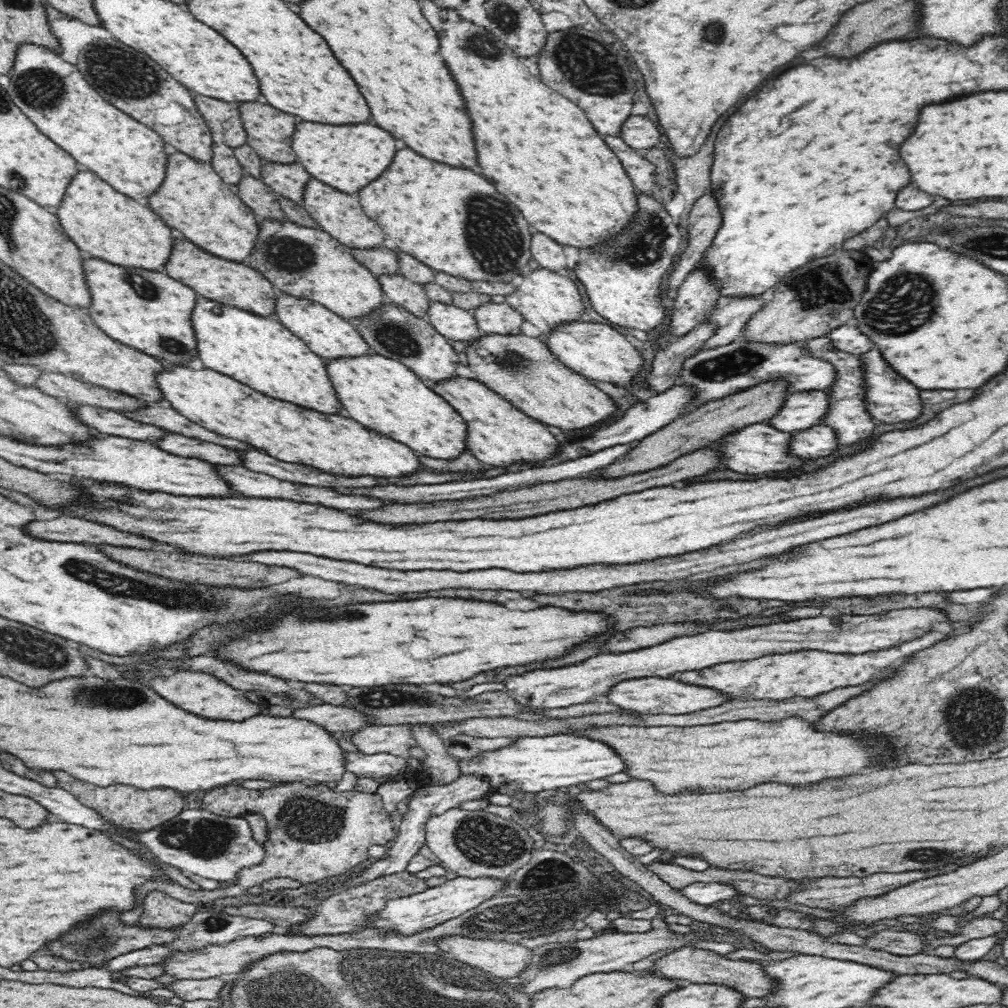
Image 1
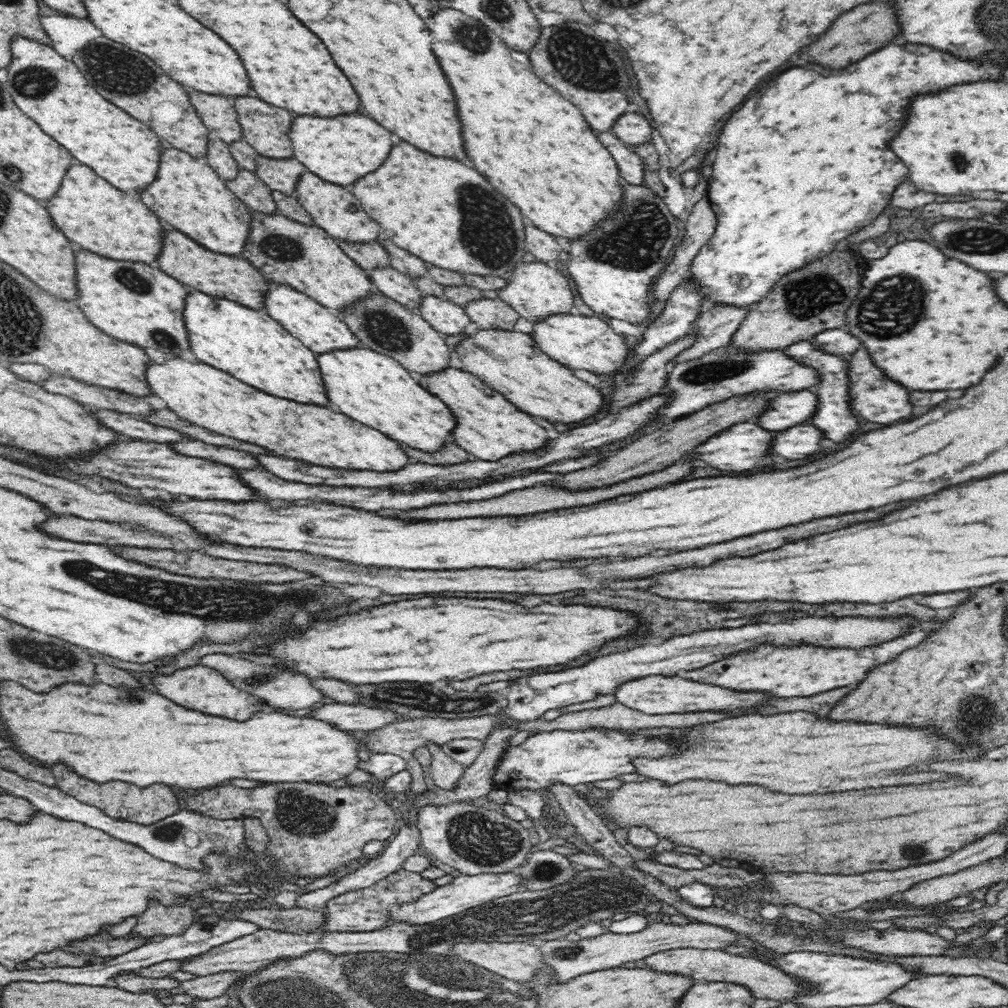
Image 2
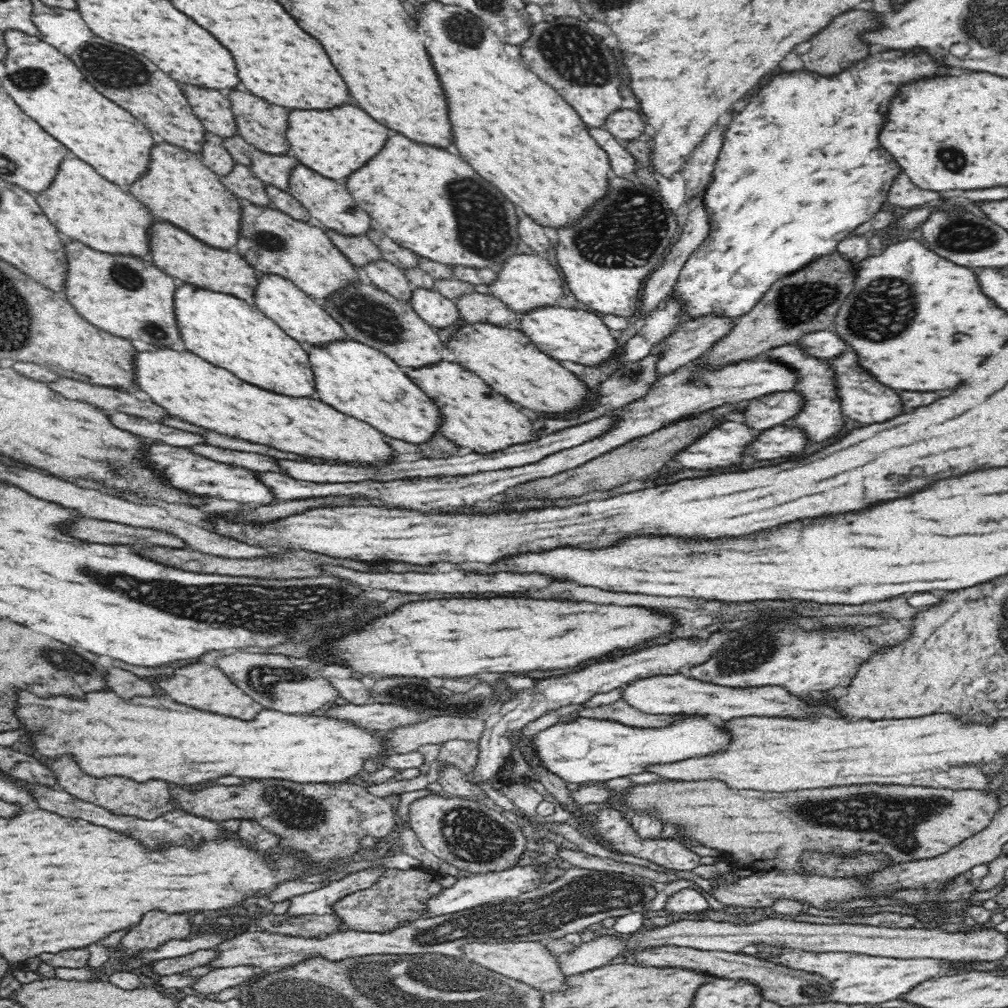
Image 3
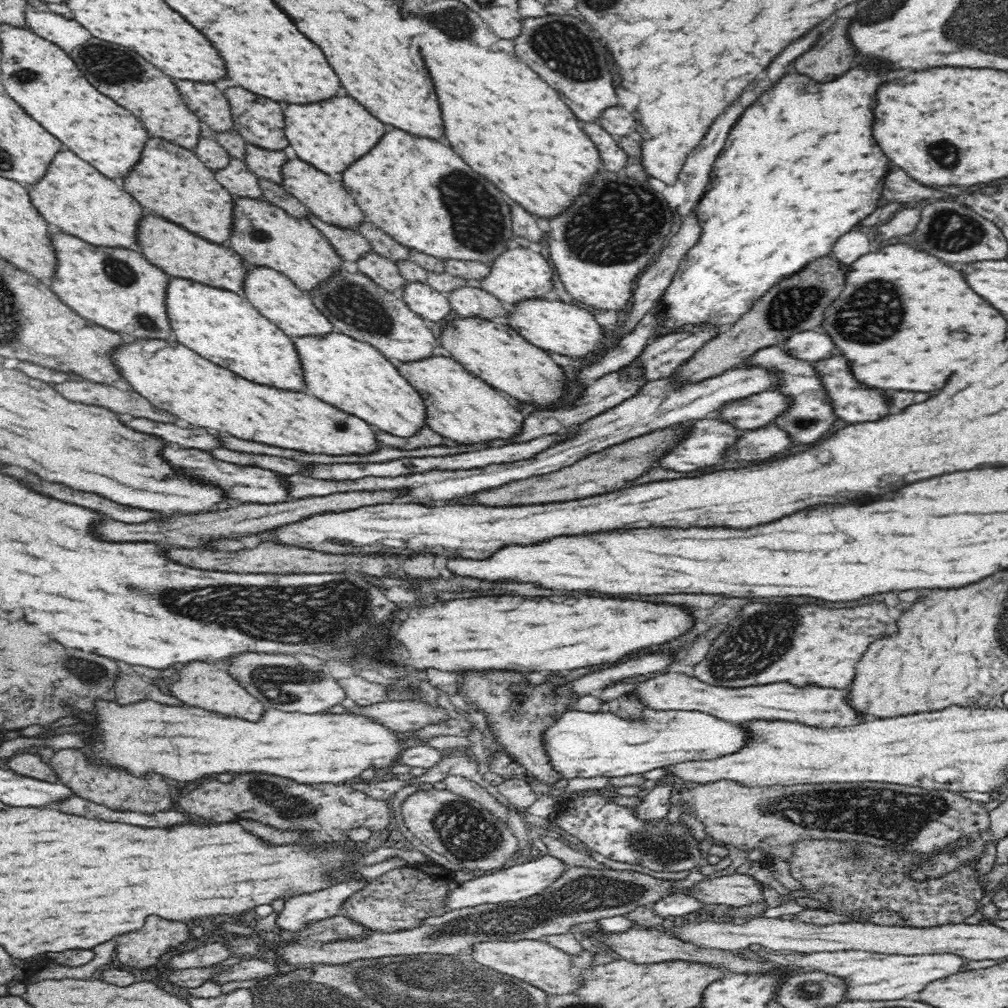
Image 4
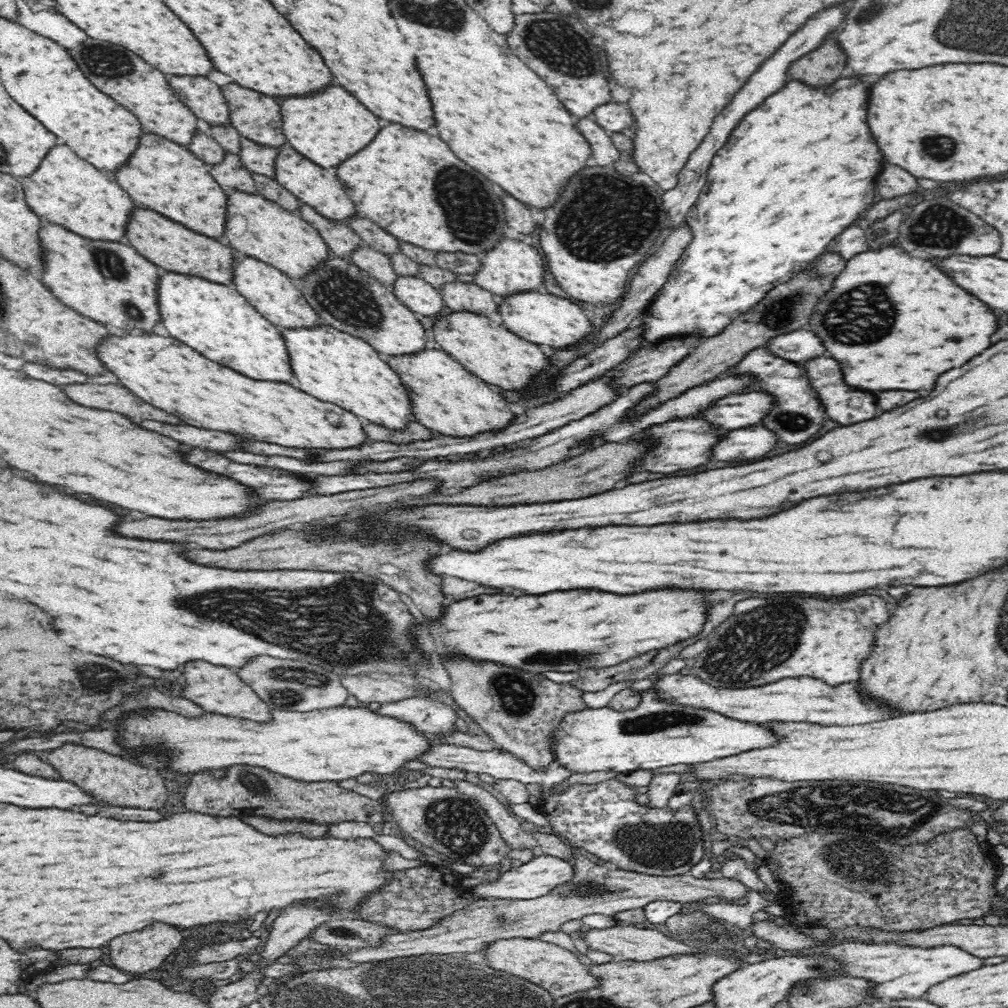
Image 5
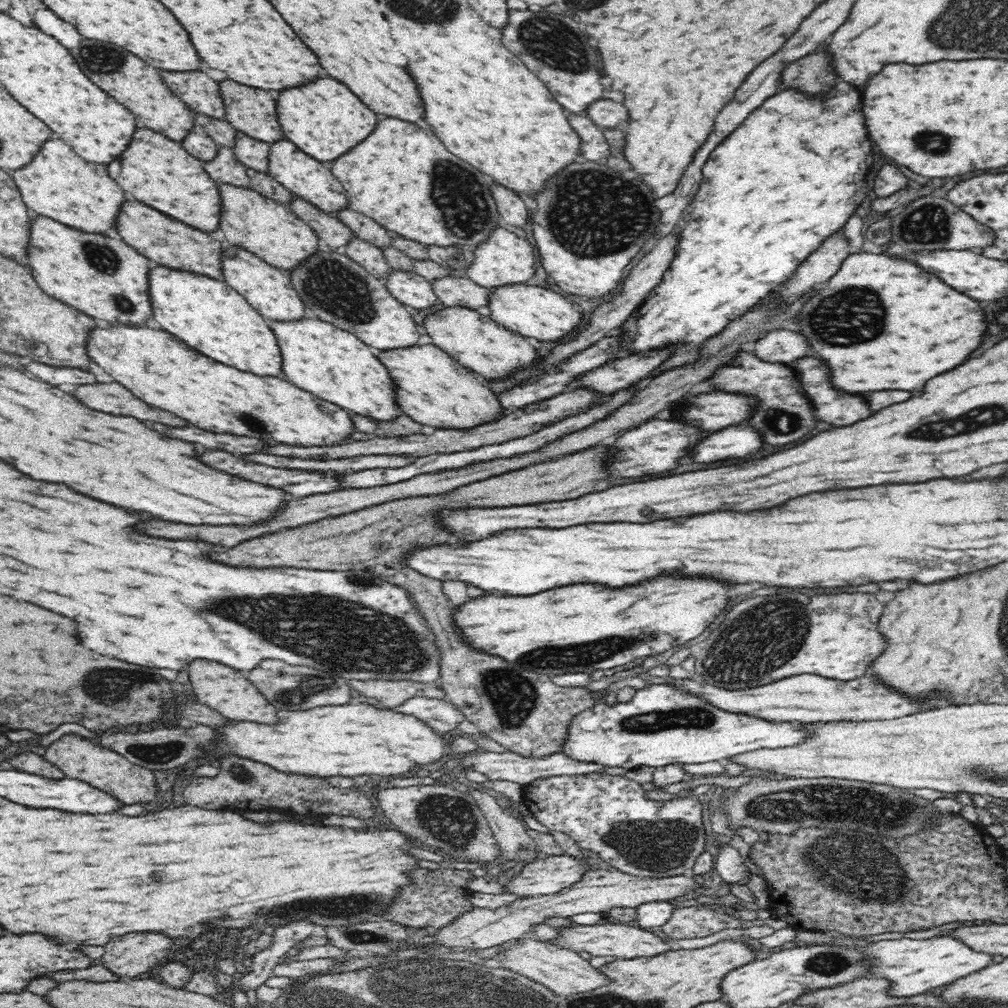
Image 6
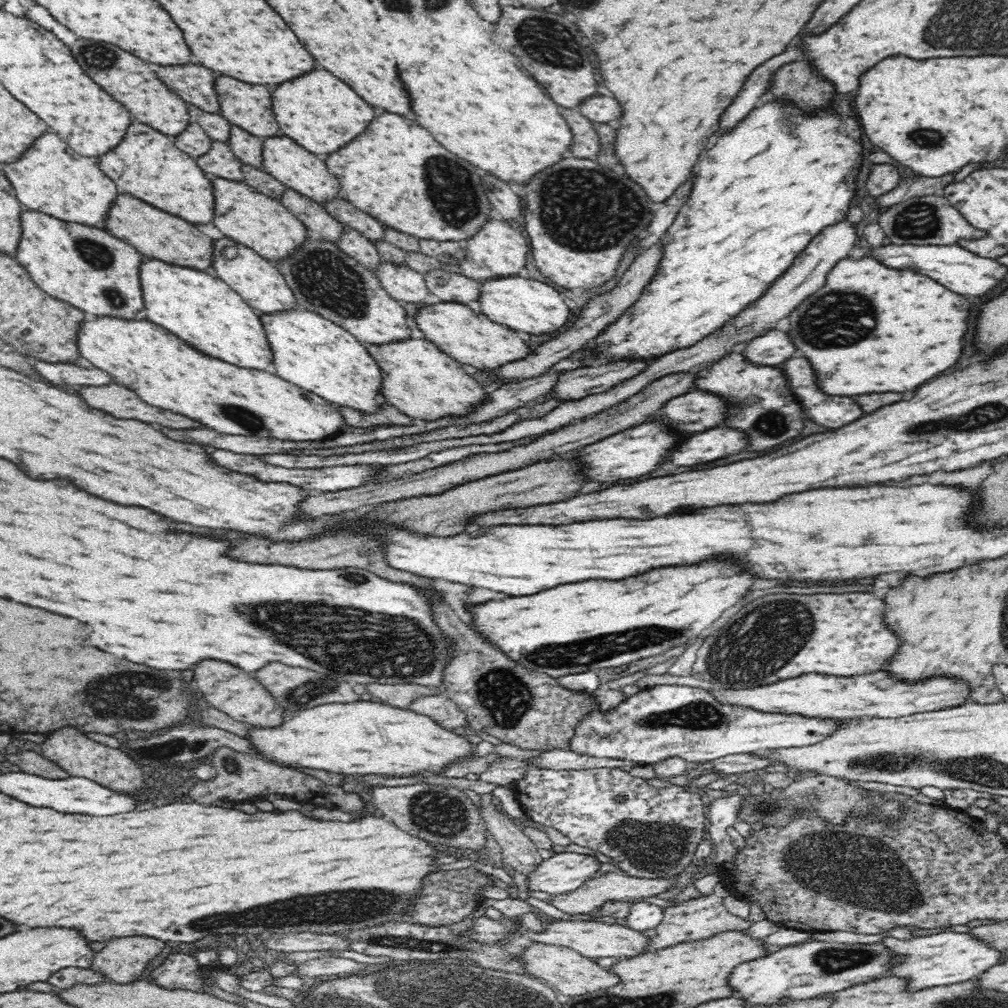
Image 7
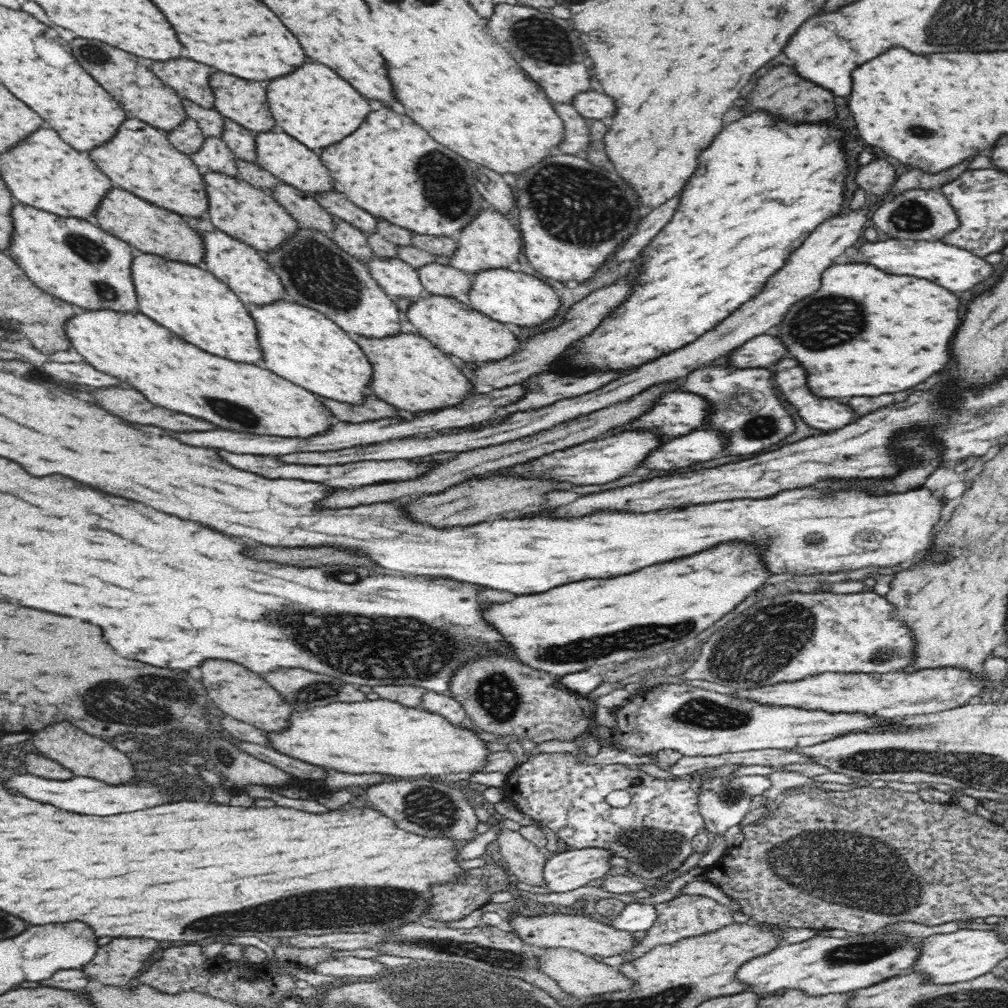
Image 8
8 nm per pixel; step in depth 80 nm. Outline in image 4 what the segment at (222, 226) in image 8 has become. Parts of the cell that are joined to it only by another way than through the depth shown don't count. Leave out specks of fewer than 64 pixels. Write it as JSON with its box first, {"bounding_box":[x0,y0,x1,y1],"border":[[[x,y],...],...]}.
{"bounding_box":[230,196,342,291],"border":[[[234,196],[230,247],[246,264],[268,266],[287,276],[303,291],[316,288],[342,268],[342,259],[326,237],[306,218],[290,216],[283,208],[265,199]]]}

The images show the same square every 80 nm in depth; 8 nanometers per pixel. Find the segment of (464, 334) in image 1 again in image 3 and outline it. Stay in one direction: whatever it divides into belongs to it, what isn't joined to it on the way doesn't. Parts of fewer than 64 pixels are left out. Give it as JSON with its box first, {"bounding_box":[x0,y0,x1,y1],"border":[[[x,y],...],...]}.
{"bounding_box":[407,286,460,328],"border":[[[414,286],[407,302],[430,326],[446,328],[456,324],[460,318],[455,300],[446,298],[434,289]]]}

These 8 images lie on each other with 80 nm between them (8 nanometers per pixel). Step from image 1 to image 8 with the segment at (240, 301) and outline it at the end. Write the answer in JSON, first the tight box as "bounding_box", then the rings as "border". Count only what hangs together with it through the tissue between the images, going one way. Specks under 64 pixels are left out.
{"bounding_box":[93,186,204,267],"border":[[[110,186],[94,210],[93,221],[102,230],[127,242],[132,249],[203,267],[204,246],[196,230],[190,228],[180,214],[156,206],[128,190]]]}

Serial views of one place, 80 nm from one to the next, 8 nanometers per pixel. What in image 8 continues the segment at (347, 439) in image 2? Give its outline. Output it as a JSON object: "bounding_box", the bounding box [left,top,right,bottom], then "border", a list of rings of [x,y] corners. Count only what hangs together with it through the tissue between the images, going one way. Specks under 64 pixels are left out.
{"bounding_box":[64,308,336,438],"border":[[[109,308],[83,309],[80,314],[66,318],[64,330],[70,344],[90,366],[114,378],[119,378],[122,382],[132,384],[156,406],[164,406],[168,410],[182,412],[182,414],[192,414],[192,416],[204,418],[208,422],[214,422],[222,428],[236,430],[236,432],[288,436],[288,438],[294,438],[294,436],[308,438],[312,434],[326,430],[336,421],[333,414],[309,390],[278,376],[263,365],[236,362],[210,354],[186,342],[181,336],[141,312],[134,314],[134,312],[118,312]]]}

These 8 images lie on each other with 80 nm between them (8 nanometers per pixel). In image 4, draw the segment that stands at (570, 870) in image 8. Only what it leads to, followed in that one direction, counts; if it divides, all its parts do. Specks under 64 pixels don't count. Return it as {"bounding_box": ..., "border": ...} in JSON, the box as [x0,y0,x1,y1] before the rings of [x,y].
{"bounding_box":[445,854,568,910],"border":[[[548,854],[542,855],[525,863],[513,865],[493,874],[488,873],[488,875],[485,874],[458,885],[455,890],[449,892],[445,904],[450,910],[458,910],[458,908],[478,906],[478,904],[510,902],[533,897],[563,877],[568,868],[567,864],[559,858]]]}

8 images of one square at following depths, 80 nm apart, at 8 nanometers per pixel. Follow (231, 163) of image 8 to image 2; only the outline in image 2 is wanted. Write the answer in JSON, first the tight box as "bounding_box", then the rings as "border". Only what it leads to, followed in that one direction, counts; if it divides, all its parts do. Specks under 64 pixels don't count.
{"bounding_box":[224,169,277,212],"border":[[[239,169],[234,178],[224,179],[224,182],[251,210],[277,212],[276,203],[270,194],[271,188],[254,171]]]}

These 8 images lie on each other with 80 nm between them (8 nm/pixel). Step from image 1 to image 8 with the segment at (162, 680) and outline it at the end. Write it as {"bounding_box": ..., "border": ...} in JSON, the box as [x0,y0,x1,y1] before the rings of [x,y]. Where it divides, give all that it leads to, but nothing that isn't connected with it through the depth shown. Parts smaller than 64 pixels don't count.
{"bounding_box":[200,660,294,732],"border":[[[210,660],[210,662],[204,662],[200,670],[202,670],[202,684],[206,686],[210,698],[228,716],[240,722],[258,726],[266,732],[282,732],[286,726],[290,726],[290,714],[294,712],[294,708],[262,676],[246,670],[236,662]]]}

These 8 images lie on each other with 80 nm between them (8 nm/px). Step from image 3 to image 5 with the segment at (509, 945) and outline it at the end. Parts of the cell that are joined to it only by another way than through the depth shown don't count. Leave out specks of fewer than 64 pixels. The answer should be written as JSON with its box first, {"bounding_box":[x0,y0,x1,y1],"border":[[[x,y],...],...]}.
{"bounding_box":[485,938,599,999],"border":[[[538,938],[502,939],[490,944],[485,950],[486,960],[490,961],[492,969],[526,978],[534,985],[542,986],[555,999],[578,991],[590,990],[599,985],[599,978],[590,973],[589,966],[582,964],[576,953],[550,942],[542,942]]]}

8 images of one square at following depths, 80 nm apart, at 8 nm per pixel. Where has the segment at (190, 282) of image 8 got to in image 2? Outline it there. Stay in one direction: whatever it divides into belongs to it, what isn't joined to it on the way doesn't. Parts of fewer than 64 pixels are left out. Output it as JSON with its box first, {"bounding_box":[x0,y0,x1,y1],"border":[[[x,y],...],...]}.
{"bounding_box":[182,288,331,407],"border":[[[191,288],[185,292],[182,302],[190,349],[198,360],[278,398],[331,407],[326,400],[316,354],[270,317],[264,308],[256,310]]]}

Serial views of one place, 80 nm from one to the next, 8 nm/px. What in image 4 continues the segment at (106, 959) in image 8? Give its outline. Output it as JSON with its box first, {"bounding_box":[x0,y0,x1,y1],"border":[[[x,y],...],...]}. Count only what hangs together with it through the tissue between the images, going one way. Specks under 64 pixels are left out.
{"bounding_box":[114,916,187,970],"border":[[[150,916],[144,928],[116,938],[114,959],[127,970],[154,967],[164,954],[187,941],[186,930],[184,922]]]}

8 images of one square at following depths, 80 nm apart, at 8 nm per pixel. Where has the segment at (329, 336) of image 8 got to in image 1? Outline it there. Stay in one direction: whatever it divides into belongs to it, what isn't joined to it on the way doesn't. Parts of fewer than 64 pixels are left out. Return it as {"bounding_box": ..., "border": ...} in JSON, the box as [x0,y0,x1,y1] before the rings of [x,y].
{"bounding_box":[325,352,466,459],"border":[[[370,352],[358,357],[330,358],[325,361],[338,401],[348,416],[388,438],[409,446],[416,454],[434,459],[456,459],[466,448],[466,423],[462,415],[445,398],[426,386],[422,379],[405,364]]]}

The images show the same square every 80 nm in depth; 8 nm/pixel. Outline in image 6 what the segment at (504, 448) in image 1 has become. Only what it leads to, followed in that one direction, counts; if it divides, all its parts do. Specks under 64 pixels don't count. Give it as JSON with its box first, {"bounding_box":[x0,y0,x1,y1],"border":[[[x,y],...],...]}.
{"bounding_box":[369,343,504,428],"border":[[[433,343],[390,350],[369,346],[369,349],[388,371],[400,410],[420,424],[438,428],[474,428],[504,415],[490,387]]]}

